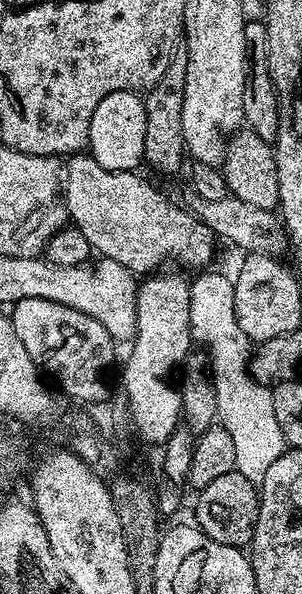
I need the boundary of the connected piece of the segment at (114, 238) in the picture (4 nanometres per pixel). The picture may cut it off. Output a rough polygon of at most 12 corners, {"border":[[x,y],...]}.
{"border":[[68,157],[68,219],[136,276],[207,265],[186,205],[133,170]]}

